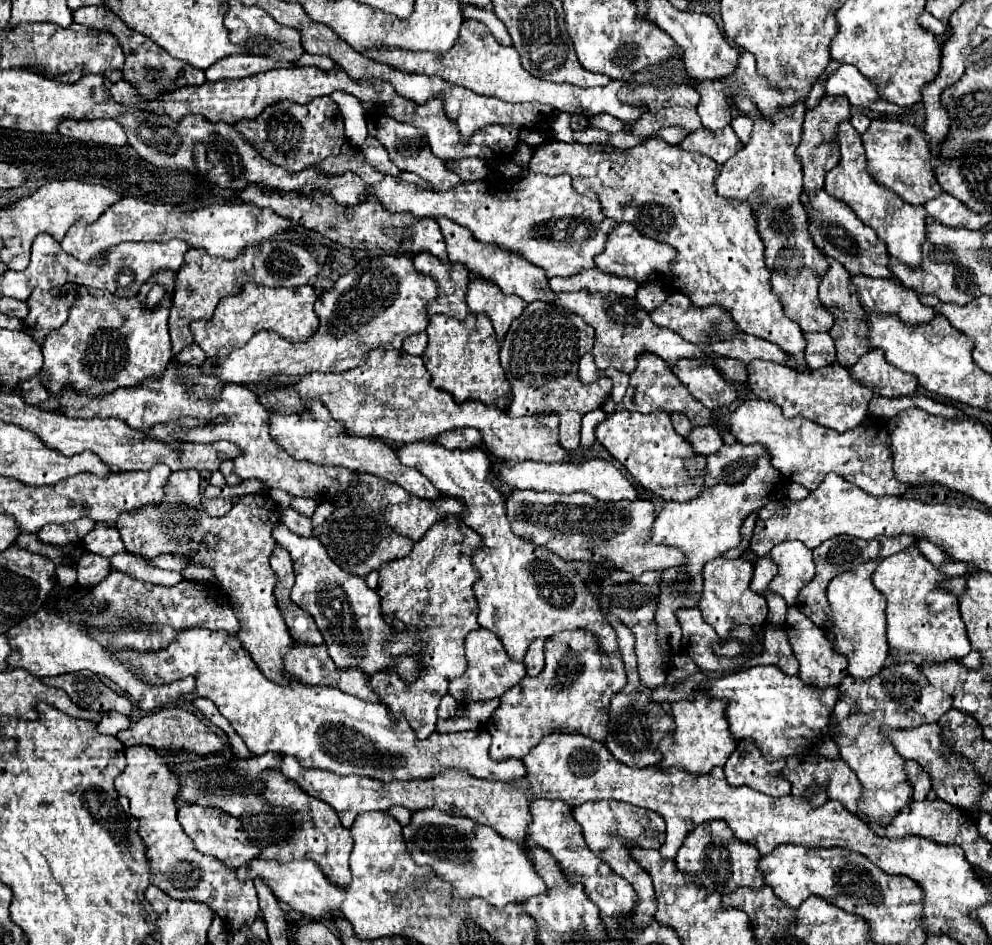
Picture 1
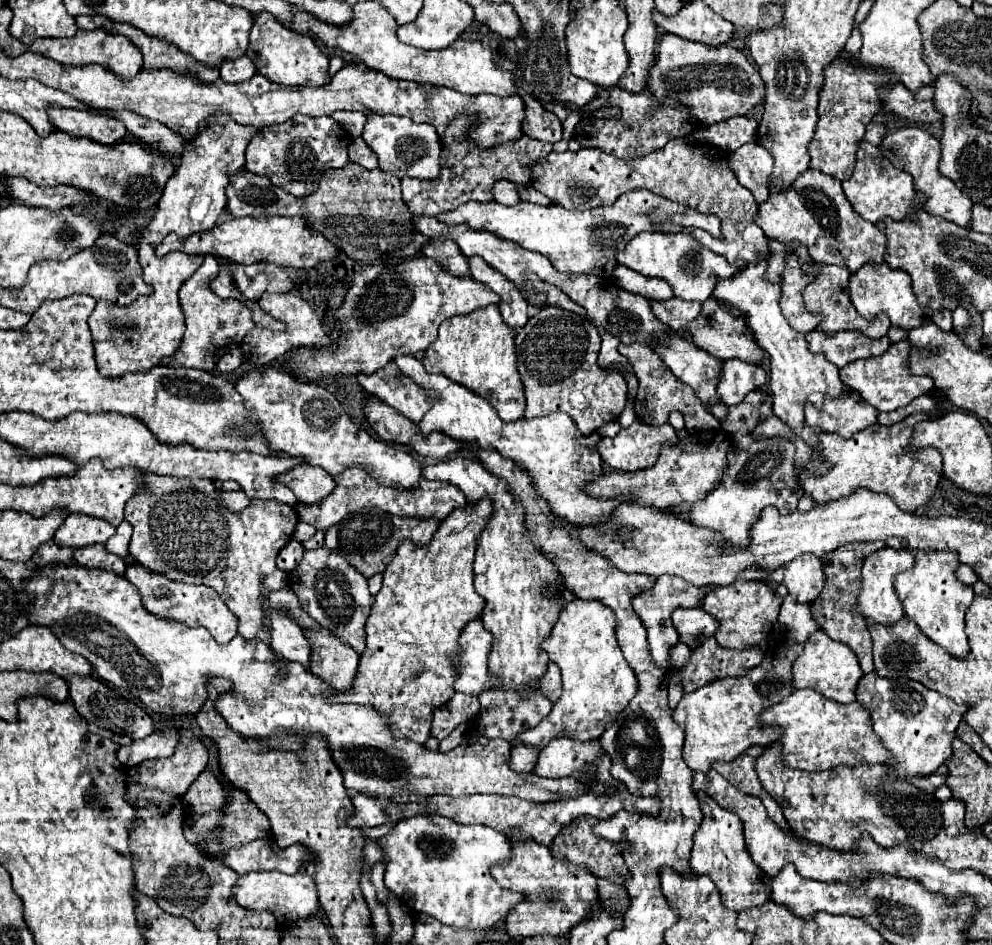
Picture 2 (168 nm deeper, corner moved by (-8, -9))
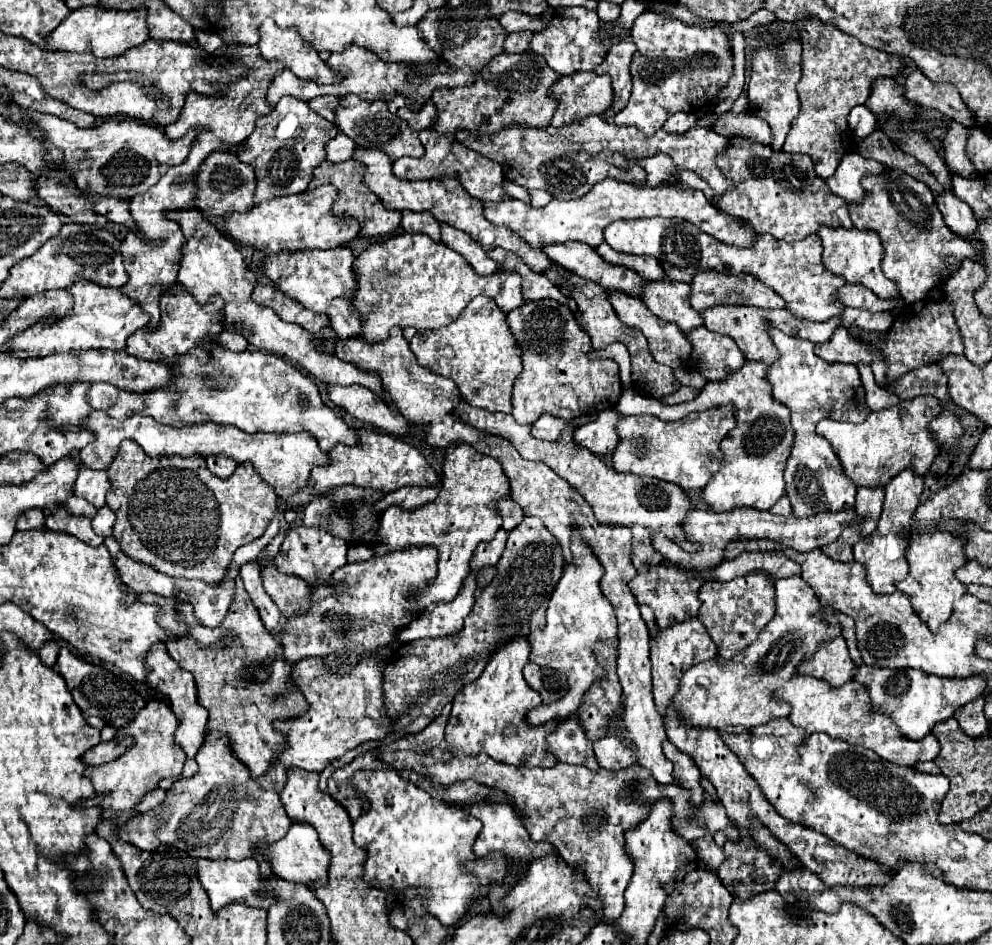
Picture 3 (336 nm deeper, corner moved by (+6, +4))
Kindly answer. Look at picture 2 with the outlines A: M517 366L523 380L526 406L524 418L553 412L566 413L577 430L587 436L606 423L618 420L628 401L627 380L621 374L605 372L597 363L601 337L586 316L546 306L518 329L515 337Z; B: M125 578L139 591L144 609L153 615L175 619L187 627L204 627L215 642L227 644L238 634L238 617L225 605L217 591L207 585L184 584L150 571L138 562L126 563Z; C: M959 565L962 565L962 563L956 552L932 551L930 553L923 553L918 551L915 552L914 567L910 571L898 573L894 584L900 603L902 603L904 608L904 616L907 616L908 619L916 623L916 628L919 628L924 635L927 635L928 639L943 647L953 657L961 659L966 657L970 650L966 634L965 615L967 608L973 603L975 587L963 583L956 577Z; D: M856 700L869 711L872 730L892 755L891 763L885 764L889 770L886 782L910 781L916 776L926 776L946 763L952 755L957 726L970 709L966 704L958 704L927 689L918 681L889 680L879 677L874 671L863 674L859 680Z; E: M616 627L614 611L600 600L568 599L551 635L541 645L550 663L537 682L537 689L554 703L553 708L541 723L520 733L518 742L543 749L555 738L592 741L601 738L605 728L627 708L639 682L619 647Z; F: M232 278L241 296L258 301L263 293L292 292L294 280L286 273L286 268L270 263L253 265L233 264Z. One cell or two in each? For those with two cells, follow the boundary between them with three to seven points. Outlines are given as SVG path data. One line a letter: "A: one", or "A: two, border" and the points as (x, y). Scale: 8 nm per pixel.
A: one
B: one
C: one
D: one
E: two, border (550, 662), (558, 668), (561, 677), (561, 693), (554, 704)
F: one

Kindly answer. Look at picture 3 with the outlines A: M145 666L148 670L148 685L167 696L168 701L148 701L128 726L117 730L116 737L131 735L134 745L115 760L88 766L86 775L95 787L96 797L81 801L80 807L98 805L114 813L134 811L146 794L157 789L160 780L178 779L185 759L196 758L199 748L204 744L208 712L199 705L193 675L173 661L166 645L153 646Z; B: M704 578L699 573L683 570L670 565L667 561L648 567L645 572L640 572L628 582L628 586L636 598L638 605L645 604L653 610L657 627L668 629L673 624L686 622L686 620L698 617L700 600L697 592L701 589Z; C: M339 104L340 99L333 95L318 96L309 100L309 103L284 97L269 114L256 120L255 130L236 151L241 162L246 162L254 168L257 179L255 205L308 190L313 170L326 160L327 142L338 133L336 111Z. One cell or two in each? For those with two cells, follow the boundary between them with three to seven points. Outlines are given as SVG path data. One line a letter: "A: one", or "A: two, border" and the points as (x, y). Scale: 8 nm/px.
A: two, border (167, 701), (178, 721), (174, 731), (174, 741), (187, 757)
B: one
C: two, border (307, 105), (326, 119), (335, 123)

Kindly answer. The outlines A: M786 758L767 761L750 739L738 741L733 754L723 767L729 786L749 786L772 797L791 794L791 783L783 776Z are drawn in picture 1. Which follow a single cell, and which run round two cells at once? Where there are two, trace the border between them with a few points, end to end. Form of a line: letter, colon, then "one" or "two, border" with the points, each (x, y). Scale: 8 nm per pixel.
A: one

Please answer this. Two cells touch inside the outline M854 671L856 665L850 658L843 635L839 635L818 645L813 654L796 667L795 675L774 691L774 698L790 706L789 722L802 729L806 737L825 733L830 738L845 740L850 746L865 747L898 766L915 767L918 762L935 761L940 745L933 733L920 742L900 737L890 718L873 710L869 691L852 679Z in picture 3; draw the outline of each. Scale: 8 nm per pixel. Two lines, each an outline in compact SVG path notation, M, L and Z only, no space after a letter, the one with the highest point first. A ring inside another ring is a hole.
M843 635L824 641L796 667L796 674L809 675L840 688L852 680L856 665L850 658Z
M795 673L782 687L774 691L774 698L790 706L790 713L787 715L789 722L802 729L806 737L814 733L825 733L830 738L845 740L850 746L865 747L886 762L905 767L915 767L918 762L935 761L940 752L939 742L933 733L929 733L920 742L900 737L897 726L890 718L873 710L869 691L853 679L840 688L834 688L818 678Z

